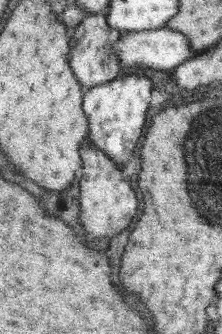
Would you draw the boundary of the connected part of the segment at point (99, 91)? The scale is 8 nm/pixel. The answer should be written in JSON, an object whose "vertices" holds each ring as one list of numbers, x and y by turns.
{"vertices":[[123,70,115,80,85,90,84,110,89,118,89,139,121,168,127,166,143,136,143,124,147,124,147,112,151,108,151,90,153,84,143,71]]}

